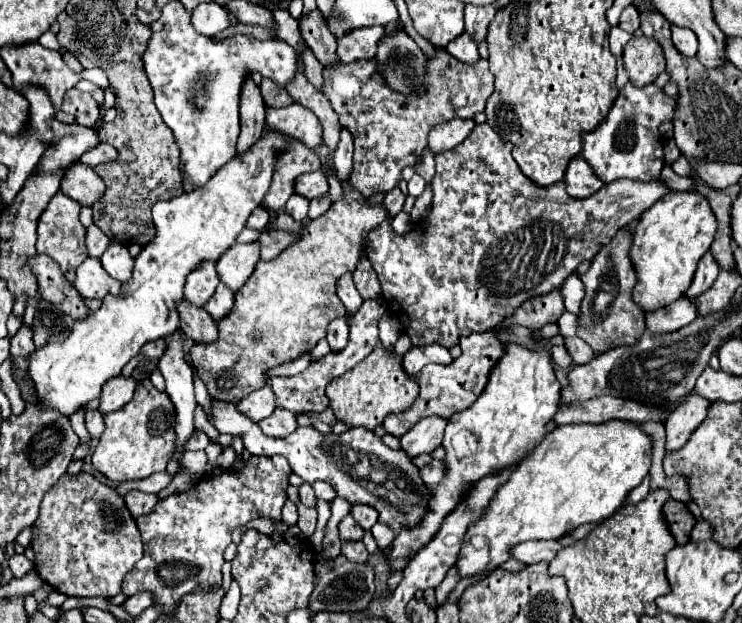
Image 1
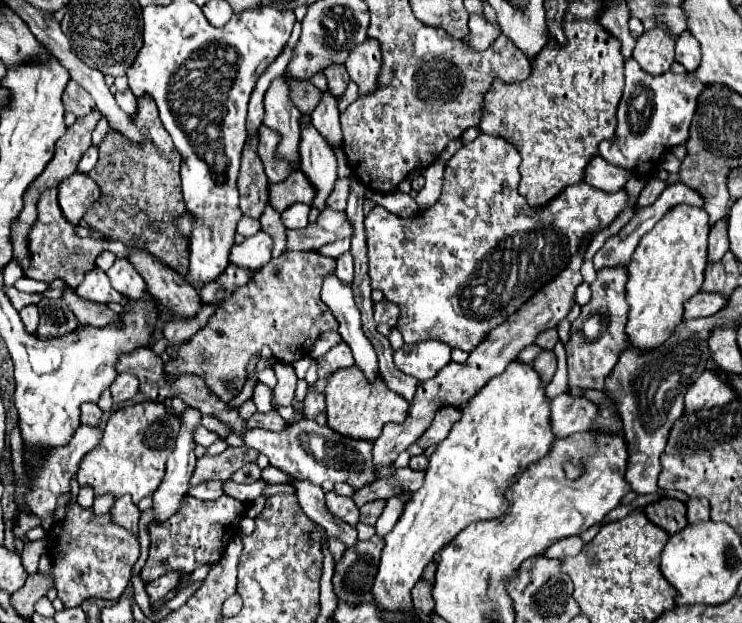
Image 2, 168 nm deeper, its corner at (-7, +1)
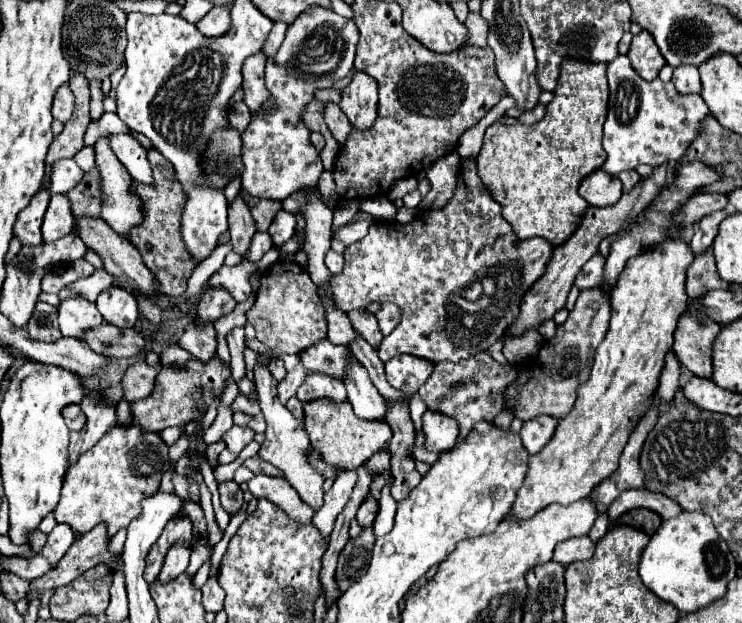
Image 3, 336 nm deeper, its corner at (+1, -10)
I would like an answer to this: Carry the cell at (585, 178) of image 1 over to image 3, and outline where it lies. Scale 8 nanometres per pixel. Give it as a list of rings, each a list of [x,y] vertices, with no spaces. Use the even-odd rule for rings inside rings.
[[[596,170],[582,180],[580,194],[590,206],[610,206],[622,196],[622,182],[618,176]]]

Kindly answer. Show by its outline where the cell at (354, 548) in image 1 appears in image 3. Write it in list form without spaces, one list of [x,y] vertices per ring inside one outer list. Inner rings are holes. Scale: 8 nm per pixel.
[[[254,476],[248,482],[248,490],[256,498],[266,498],[278,508],[282,508],[292,520],[298,520],[298,524],[310,524],[314,510],[306,506],[306,502],[294,492],[292,484],[286,482],[280,476]]]

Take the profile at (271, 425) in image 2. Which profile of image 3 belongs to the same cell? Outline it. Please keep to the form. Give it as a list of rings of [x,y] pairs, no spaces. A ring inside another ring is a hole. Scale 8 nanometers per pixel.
[[[232,426],[232,430],[228,430],[222,440],[226,442],[228,450],[232,454],[240,454],[244,450],[244,446],[248,446],[254,440],[254,430],[246,428],[246,426]]]

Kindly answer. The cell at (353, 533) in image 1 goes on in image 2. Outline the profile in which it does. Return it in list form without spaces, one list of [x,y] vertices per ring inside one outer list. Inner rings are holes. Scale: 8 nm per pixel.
[[[330,491],[330,493],[326,493],[326,507],[330,509],[330,513],[340,517],[342,521],[346,521],[350,525],[358,523],[358,507],[354,505],[354,501],[350,497],[340,497],[334,491]]]

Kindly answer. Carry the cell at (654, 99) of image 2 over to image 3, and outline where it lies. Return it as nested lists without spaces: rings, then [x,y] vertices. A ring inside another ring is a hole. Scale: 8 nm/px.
[[[618,56],[616,60],[608,62],[608,84],[610,84],[610,102],[608,102],[608,118],[604,124],[604,150],[608,154],[602,170],[618,176],[624,170],[634,170],[640,164],[652,164],[652,166],[660,166],[664,162],[678,162],[688,144],[696,138],[696,128],[698,122],[708,114],[706,102],[702,100],[700,94],[690,94],[690,96],[682,96],[672,82],[662,82],[660,78],[646,82],[642,80],[634,68],[630,66],[628,56]]]

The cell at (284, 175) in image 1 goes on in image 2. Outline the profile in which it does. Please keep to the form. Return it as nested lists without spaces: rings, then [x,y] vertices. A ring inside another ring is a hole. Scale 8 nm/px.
[[[276,77],[264,95],[264,125],[270,125],[282,135],[278,155],[290,163],[298,163],[302,113],[290,99],[290,85],[284,77]]]

